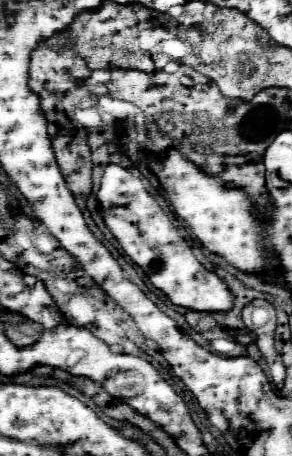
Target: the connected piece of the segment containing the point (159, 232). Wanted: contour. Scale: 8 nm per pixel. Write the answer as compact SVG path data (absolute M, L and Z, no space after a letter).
M108 164L106 166L104 178L102 178L102 186L98 190L98 200L100 200L100 210L102 210L102 216L104 216L104 222L112 230L114 238L120 242L124 252L144 270L144 274L150 278L150 282L158 290L162 290L176 306L182 306L182 308L188 308L188 310L196 310L196 312L228 312L228 310L232 310L234 294L228 288L228 284L218 274L206 270L196 260L196 256L192 254L190 246L178 234L178 230L174 228L174 224L170 222L166 212L160 208L160 204L156 204L156 200L140 184L140 178L132 176L132 172L128 168L122 168L118 164Z

